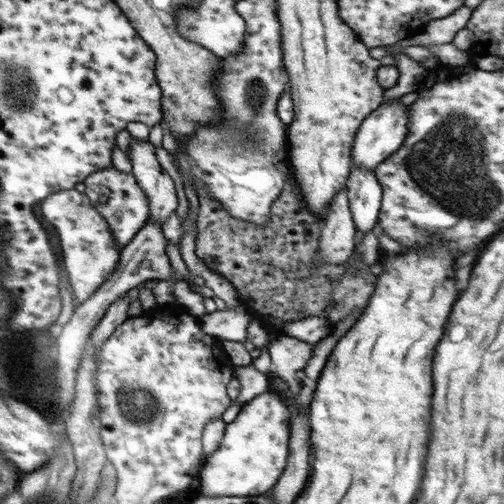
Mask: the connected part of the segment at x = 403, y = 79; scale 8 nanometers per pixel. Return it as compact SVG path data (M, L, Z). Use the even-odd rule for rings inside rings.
M403 53L394 56L394 58L399 70L398 84L392 88L385 89L383 103L397 100L397 98L401 98L408 92L415 92L429 72L420 62Z

